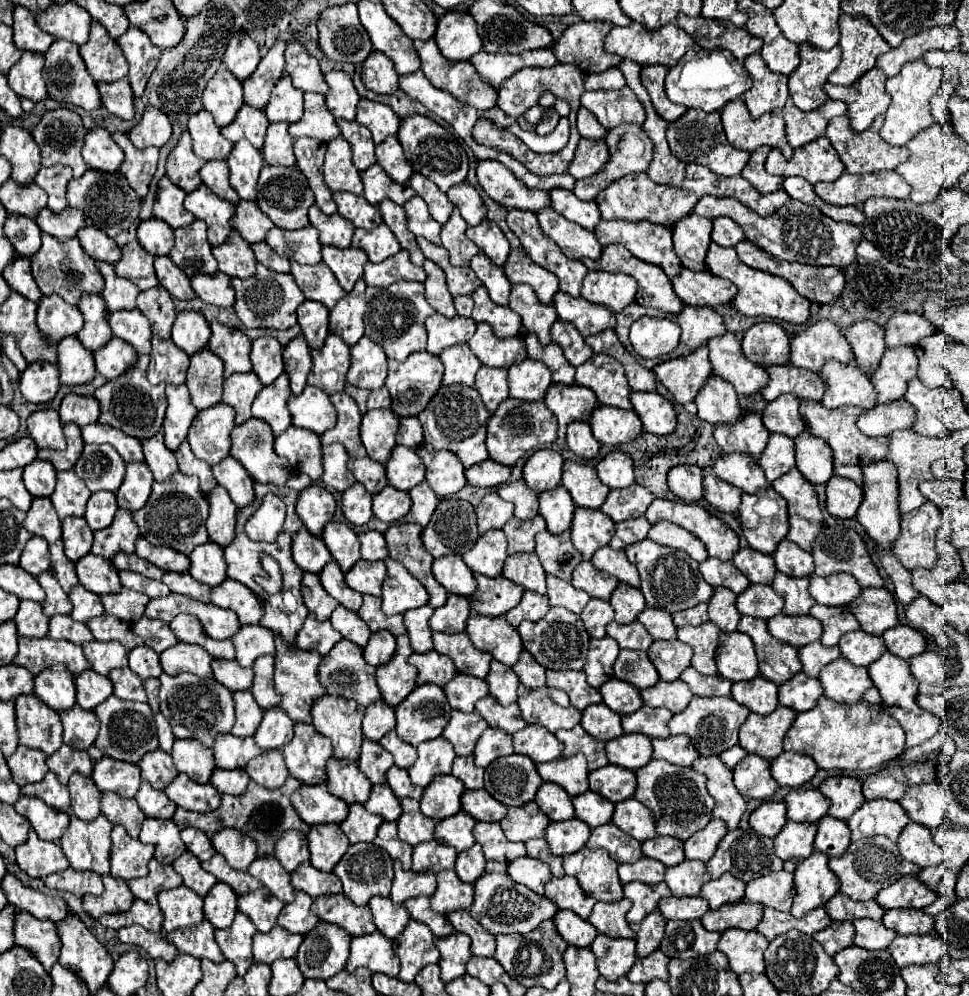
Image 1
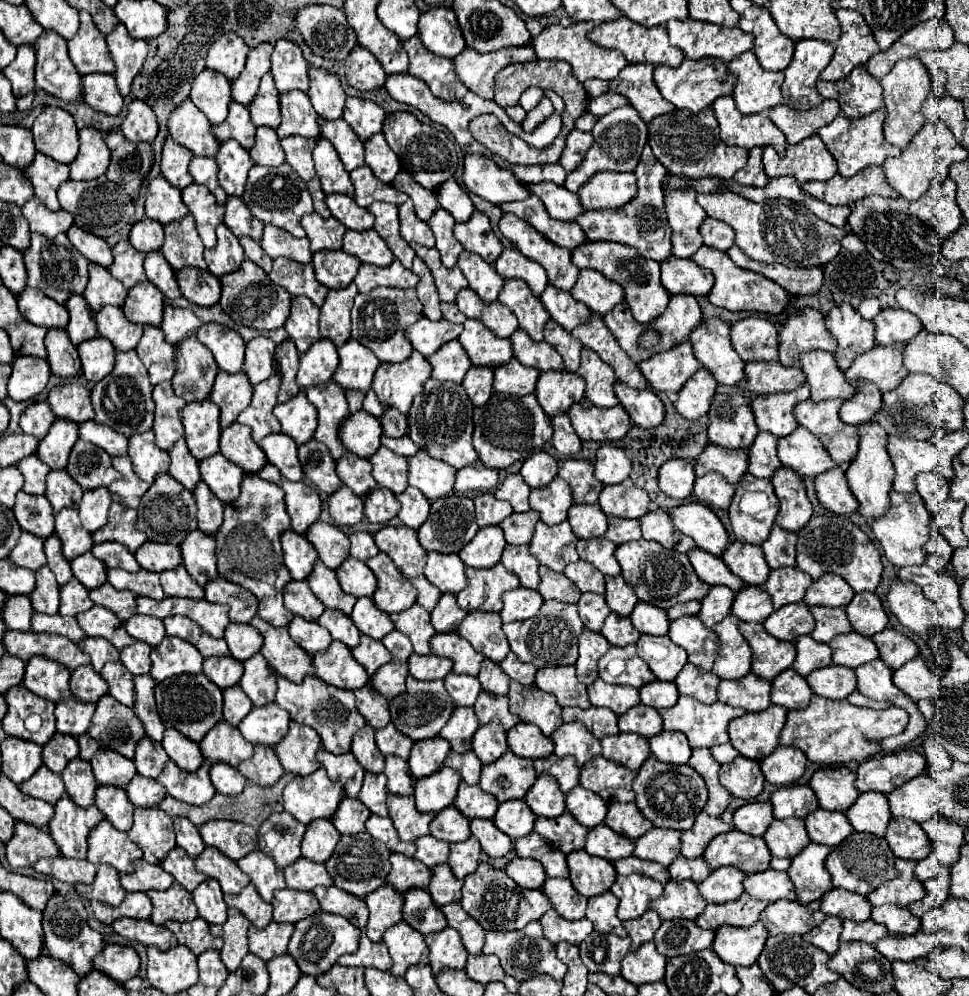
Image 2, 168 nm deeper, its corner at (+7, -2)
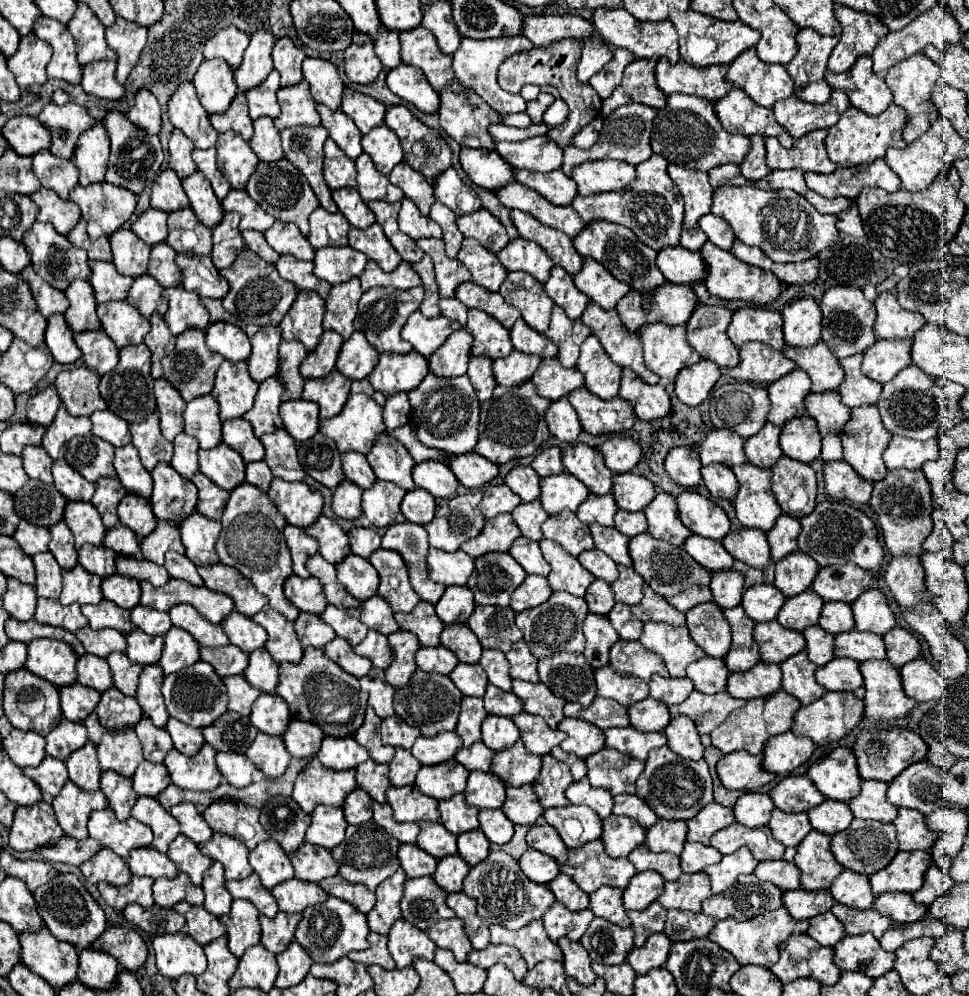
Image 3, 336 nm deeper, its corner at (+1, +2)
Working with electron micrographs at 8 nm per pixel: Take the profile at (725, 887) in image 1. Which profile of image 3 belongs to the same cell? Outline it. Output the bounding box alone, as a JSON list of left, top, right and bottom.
[704,848,758,894]

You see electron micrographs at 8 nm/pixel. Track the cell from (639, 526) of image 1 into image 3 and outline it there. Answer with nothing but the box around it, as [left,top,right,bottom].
[616,510,648,538]

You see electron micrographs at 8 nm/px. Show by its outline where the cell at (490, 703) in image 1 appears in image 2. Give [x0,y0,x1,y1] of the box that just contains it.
[474,690,520,730]

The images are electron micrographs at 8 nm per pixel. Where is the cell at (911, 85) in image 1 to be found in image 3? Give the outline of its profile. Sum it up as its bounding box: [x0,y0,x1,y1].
[886,56,940,144]

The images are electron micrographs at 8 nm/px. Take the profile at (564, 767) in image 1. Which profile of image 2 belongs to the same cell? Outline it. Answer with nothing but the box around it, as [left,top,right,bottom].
[534,754,580,794]

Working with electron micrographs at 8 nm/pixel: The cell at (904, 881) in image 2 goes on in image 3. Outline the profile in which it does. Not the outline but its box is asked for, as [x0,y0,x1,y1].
[870,852,930,896]

